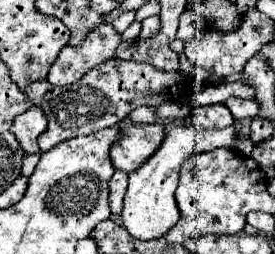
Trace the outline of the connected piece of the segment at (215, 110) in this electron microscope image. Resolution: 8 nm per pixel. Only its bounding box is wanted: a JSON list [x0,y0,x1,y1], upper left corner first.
[190,105,234,129]

